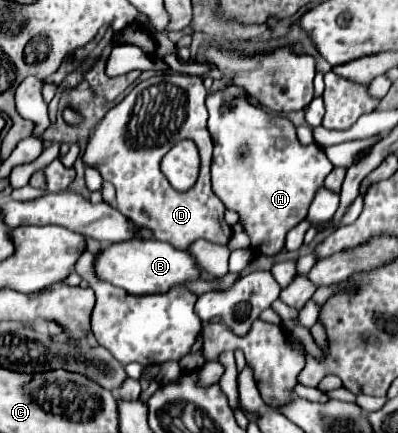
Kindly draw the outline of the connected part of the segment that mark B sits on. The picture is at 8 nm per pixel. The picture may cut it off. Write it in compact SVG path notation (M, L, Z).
M127 239L111 243L99 251L99 255L93 261L93 269L97 279L121 287L133 295L161 293L173 285L181 285L185 281L199 277L199 267L187 251L175 249L169 243L157 239Z

